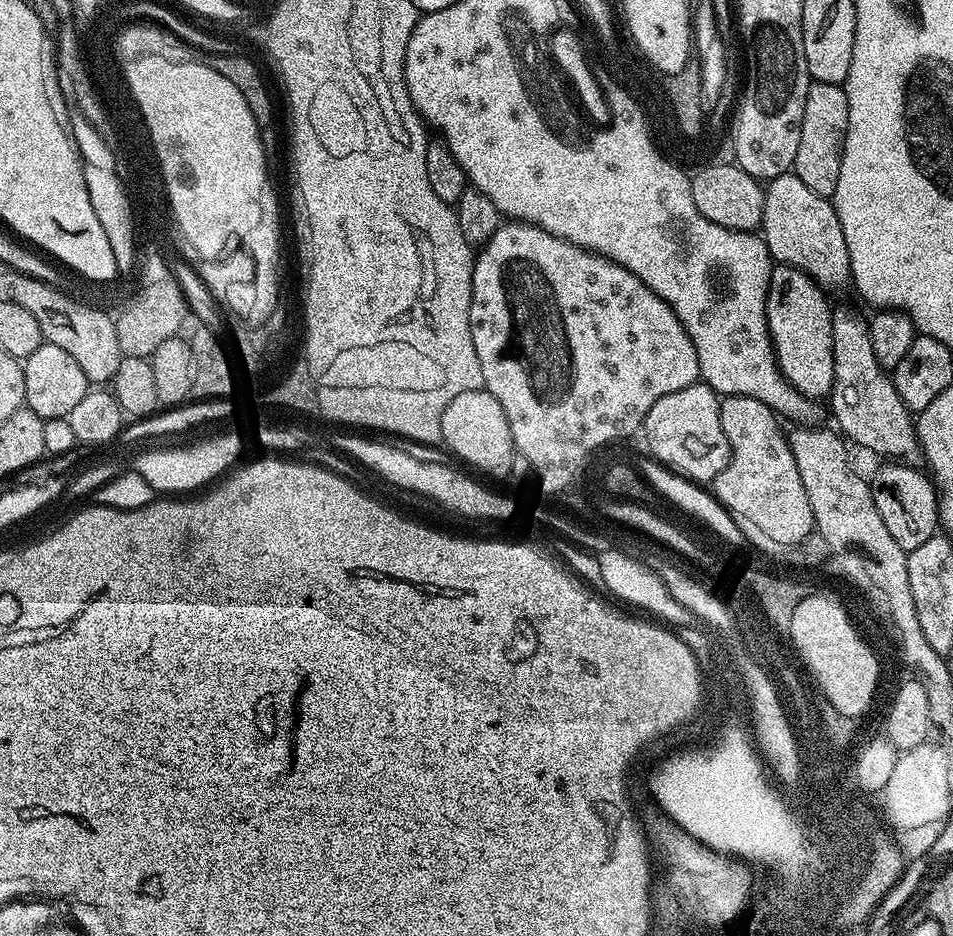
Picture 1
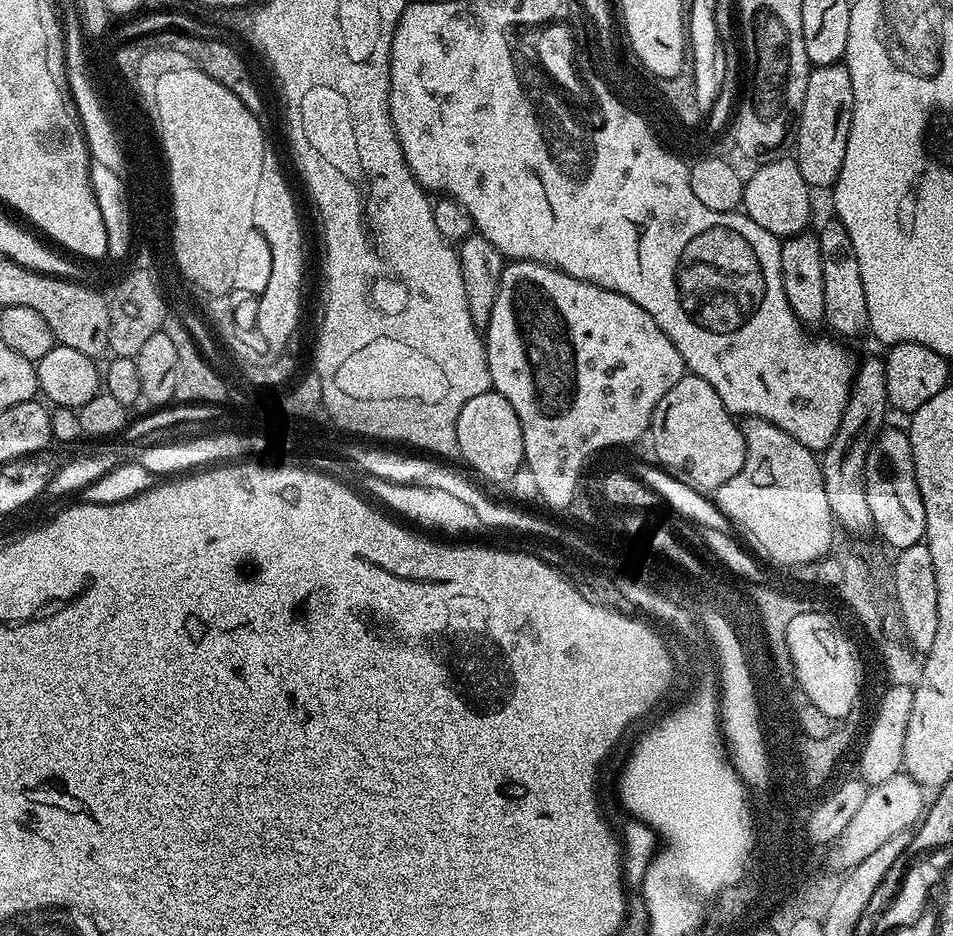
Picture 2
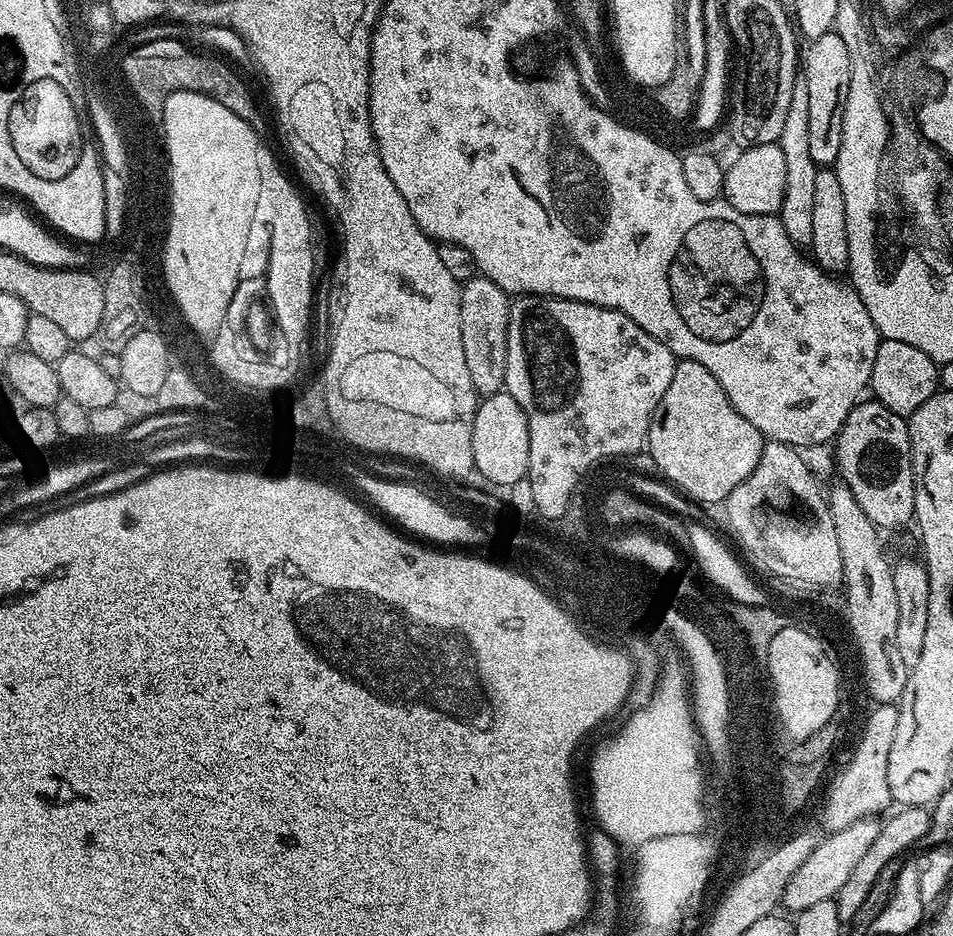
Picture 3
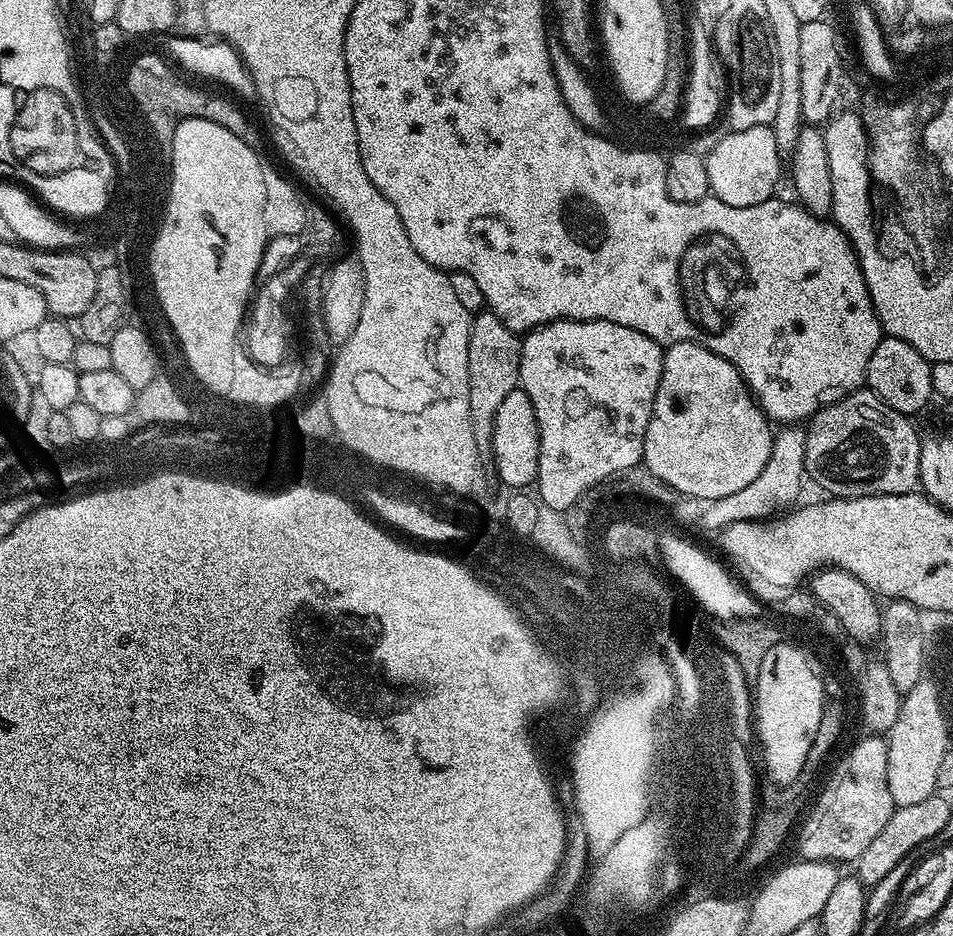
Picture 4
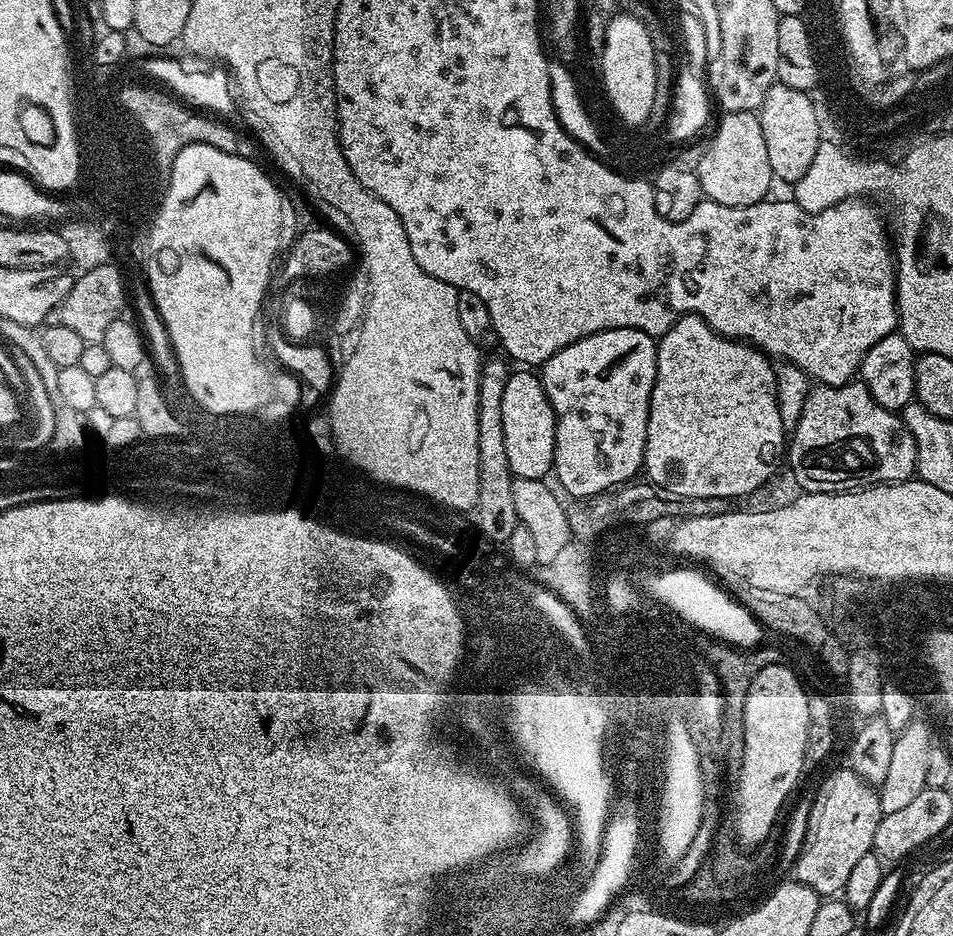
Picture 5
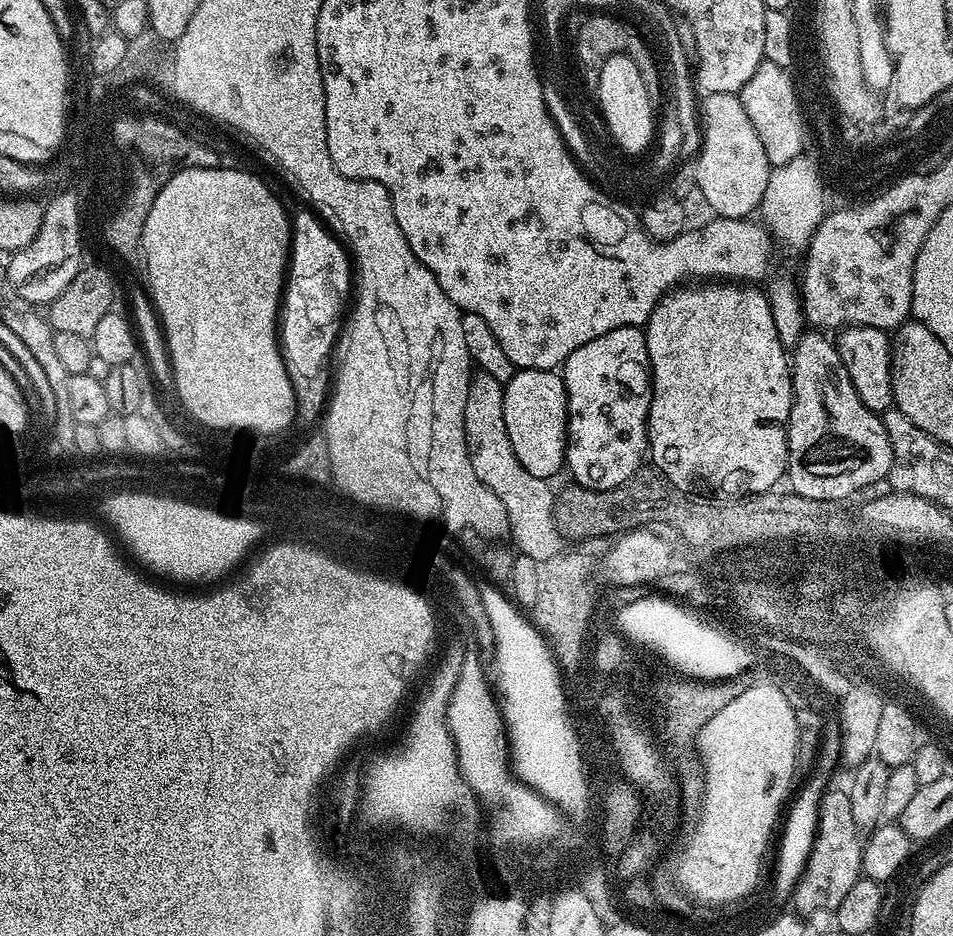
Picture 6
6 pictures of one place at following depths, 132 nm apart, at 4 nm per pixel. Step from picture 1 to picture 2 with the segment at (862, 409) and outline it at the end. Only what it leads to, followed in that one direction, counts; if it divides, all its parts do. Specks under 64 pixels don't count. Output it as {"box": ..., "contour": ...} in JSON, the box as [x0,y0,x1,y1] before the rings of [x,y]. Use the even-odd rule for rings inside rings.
{"box":[818,218,869,337],"contour":[[[832,218],[824,229],[818,232],[820,249],[822,250],[822,275],[825,284],[826,306],[824,307],[824,320],[833,328],[831,331],[837,337],[860,336],[869,331],[868,311],[866,310],[866,289],[862,286],[862,273],[858,266],[858,254],[854,254],[854,242],[850,242],[850,234],[840,225],[839,220]]]}

